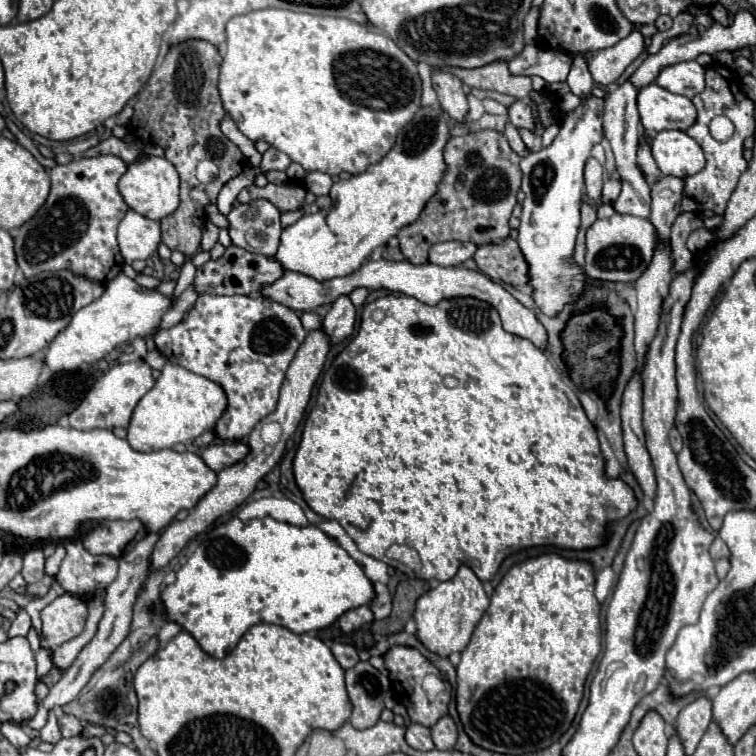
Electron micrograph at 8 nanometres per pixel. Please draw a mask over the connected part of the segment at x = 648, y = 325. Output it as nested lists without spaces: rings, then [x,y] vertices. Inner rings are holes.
[[[661,244],[657,246],[649,268],[635,282],[637,302],[639,302],[635,314],[635,350],[639,362],[643,362],[647,346],[657,332],[661,302],[667,296],[669,282],[671,282],[671,254],[669,254],[669,246]]]

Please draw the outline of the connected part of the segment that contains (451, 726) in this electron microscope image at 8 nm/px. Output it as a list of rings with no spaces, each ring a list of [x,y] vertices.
[[[443,716],[433,728],[431,738],[437,750],[451,750],[457,742],[457,726],[449,716]]]

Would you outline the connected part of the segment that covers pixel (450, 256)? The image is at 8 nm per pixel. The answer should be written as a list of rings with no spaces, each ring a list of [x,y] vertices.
[[[441,242],[429,250],[429,262],[437,266],[459,266],[477,252],[473,242]]]

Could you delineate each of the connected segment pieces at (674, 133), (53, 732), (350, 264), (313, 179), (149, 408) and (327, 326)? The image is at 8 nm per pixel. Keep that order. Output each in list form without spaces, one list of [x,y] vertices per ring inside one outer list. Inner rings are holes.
[[[661,130],[651,142],[653,158],[663,174],[669,176],[691,176],[703,170],[705,156],[701,146],[687,136],[683,130]]]
[[[49,710],[47,724],[41,728],[39,734],[41,734],[41,740],[43,740],[43,742],[55,744],[55,742],[61,740],[61,730],[59,730],[59,726],[57,726],[57,718],[55,718],[55,712],[53,712],[53,710]]]
[[[419,108],[413,122],[401,130],[395,146],[381,162],[349,180],[333,184],[329,194],[333,198],[331,208],[301,216],[293,226],[283,230],[275,258],[285,270],[307,274],[319,282],[359,270],[377,246],[387,244],[403,226],[413,224],[421,216],[425,202],[437,192],[445,176],[443,150],[449,138],[451,120],[443,110]]]
[[[307,172],[305,176],[305,186],[309,192],[313,192],[315,196],[323,196],[323,194],[329,194],[329,188],[331,188],[331,176],[325,174],[325,172]]]
[[[167,362],[155,386],[135,406],[131,424],[127,428],[127,442],[139,452],[153,452],[173,448],[179,442],[193,442],[205,430],[215,428],[217,418],[225,414],[225,406],[227,398],[221,386],[209,378],[185,370],[183,366]]]
[[[339,296],[327,316],[323,318],[323,330],[329,334],[331,344],[339,344],[347,340],[355,330],[355,306],[351,304],[349,296]]]

